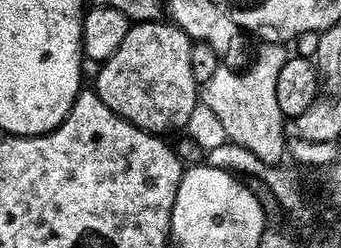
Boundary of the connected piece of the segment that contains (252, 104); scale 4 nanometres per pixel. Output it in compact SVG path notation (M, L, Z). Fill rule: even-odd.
M261 43L258 48L252 64L250 62L248 67L237 70L221 64L214 75L210 76L210 80L203 83L200 100L204 106L213 109L213 113L216 113L229 141L250 150L264 164L279 165L280 160L286 156L288 136L284 134L285 116L278 107L277 82L278 72L282 70L290 54L286 51L287 47L281 43Z

